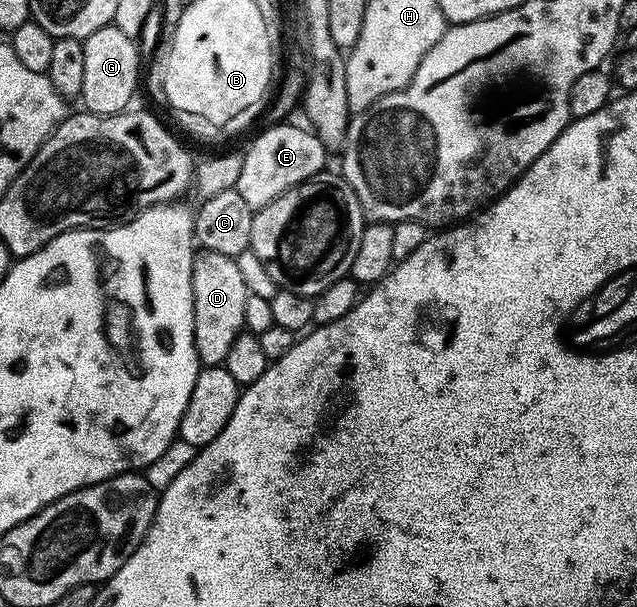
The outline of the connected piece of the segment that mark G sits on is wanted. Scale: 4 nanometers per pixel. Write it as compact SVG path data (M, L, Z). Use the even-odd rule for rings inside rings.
M116 25L101 27L93 35L82 40L85 51L85 72L81 78L81 91L78 100L83 101L82 108L88 113L108 117L124 112L135 97L135 88L139 85L139 49L136 38L123 34Z

